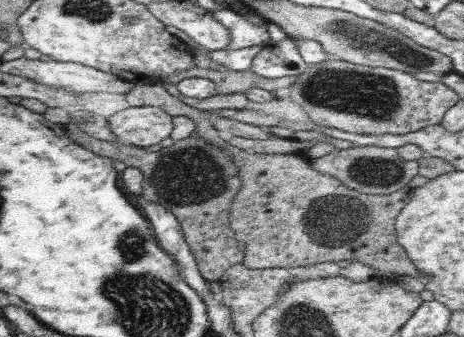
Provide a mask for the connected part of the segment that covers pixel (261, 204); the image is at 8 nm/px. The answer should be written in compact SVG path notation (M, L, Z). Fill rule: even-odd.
M230 145L228 146L228 150L232 150L232 154L235 154L235 161L239 162L237 169L240 170L240 176L244 181L244 186L240 189L240 195L236 198L236 203L234 204L234 228L236 229L236 234L242 239L242 243L247 244L245 249L245 262L242 262L246 268L304 267L323 262L360 261L371 266L372 270L374 270L373 277L390 277L392 273L399 276L419 276L416 263L410 260L408 251L404 250L404 247L400 244L395 225L403 206L410 200L410 194L412 192L410 187L404 185L400 190L396 190L396 192L392 192L392 194L360 194L357 190L352 190L352 187L344 186L343 183L332 175L325 175L313 169L312 166L308 164L308 159L299 153L269 155L253 153L248 149L242 150L236 147L236 145Z

